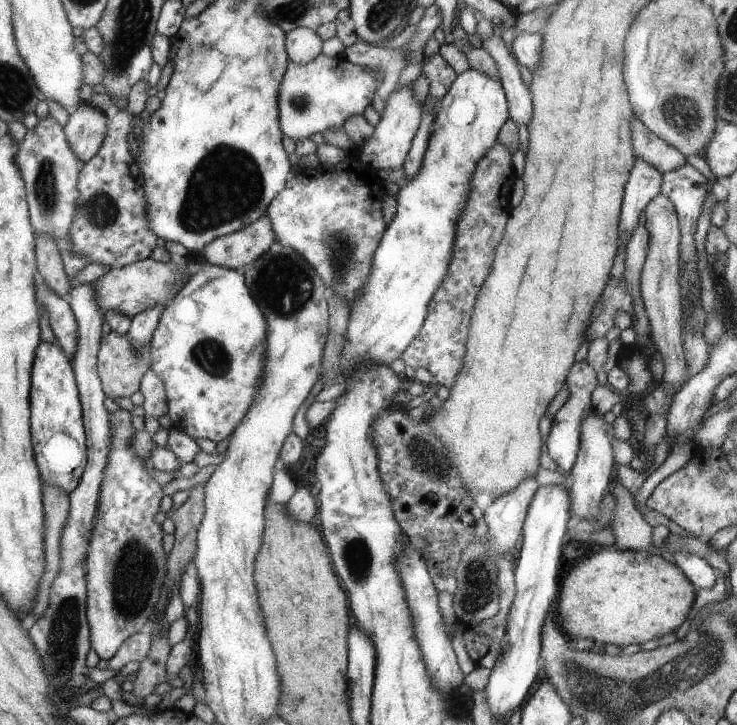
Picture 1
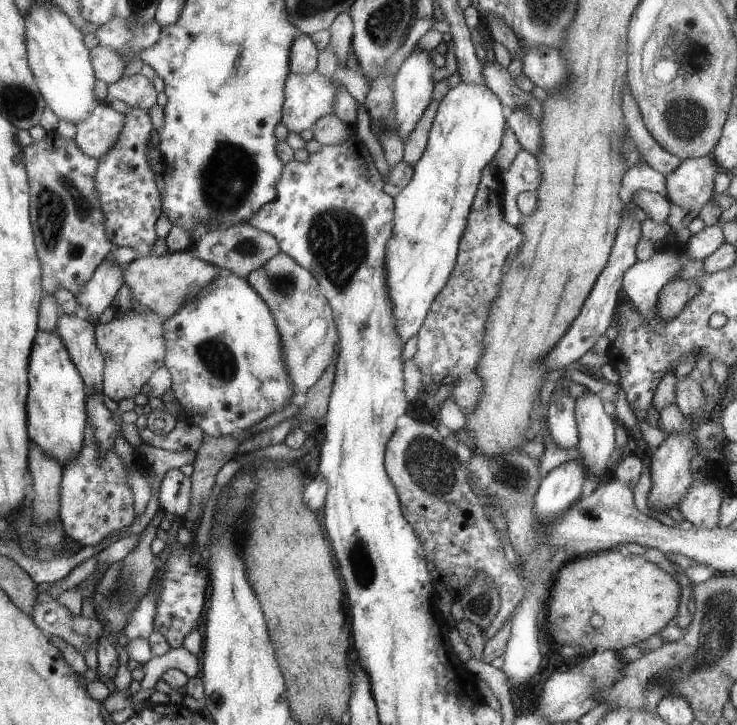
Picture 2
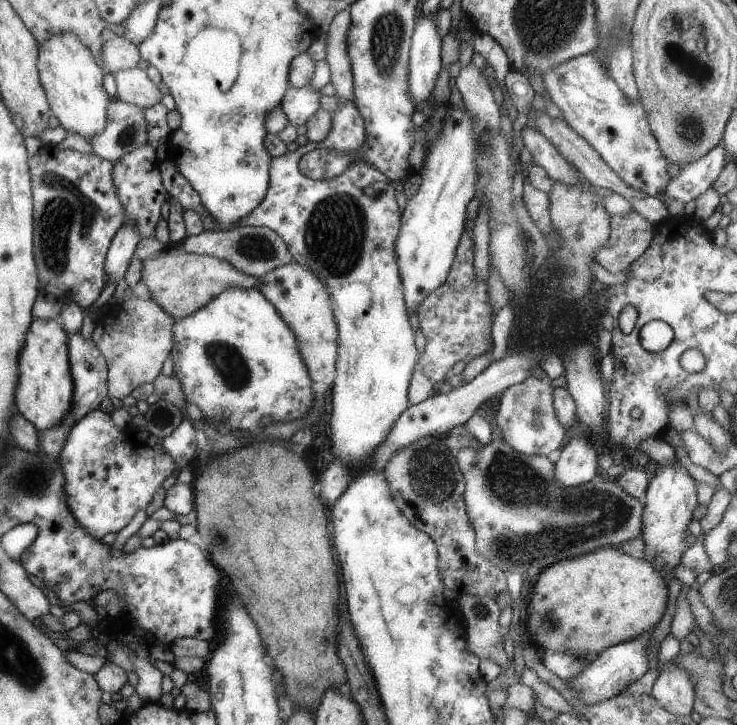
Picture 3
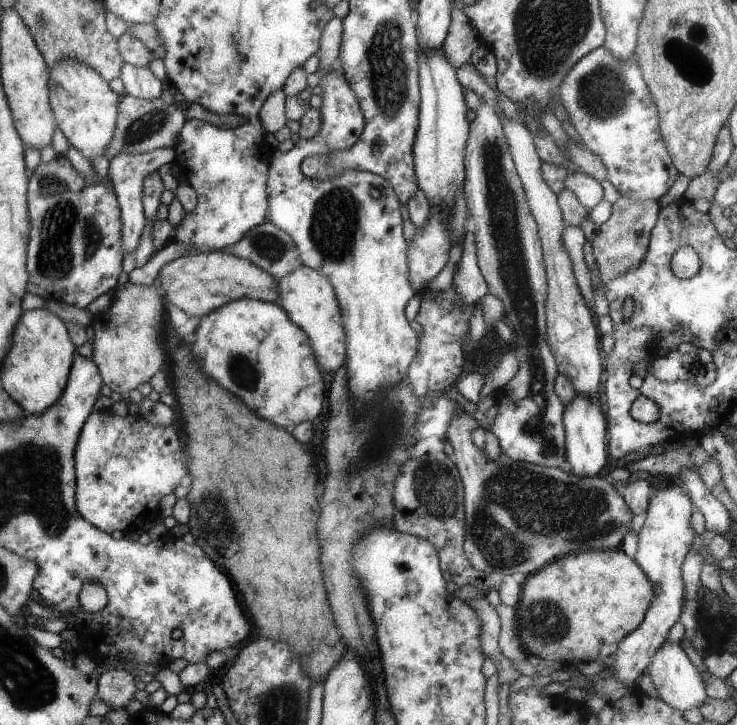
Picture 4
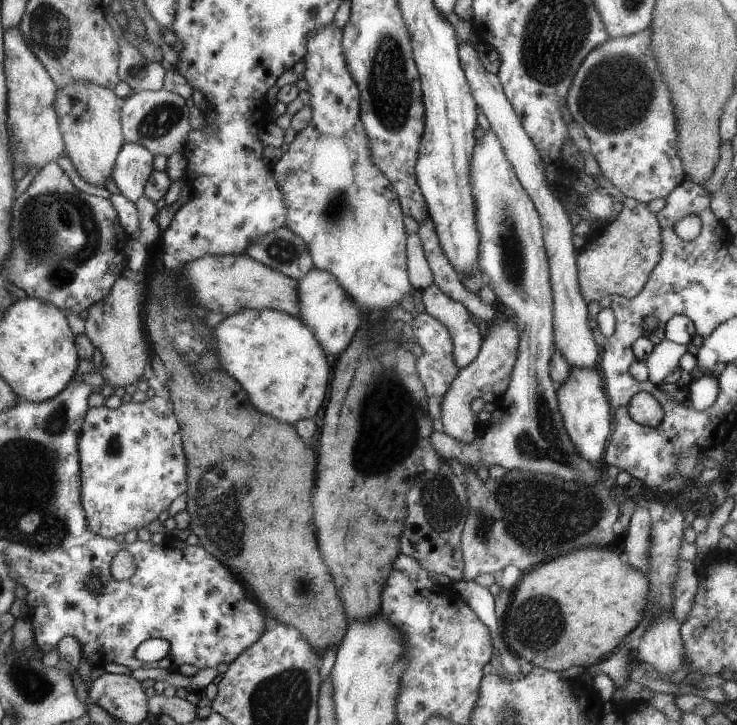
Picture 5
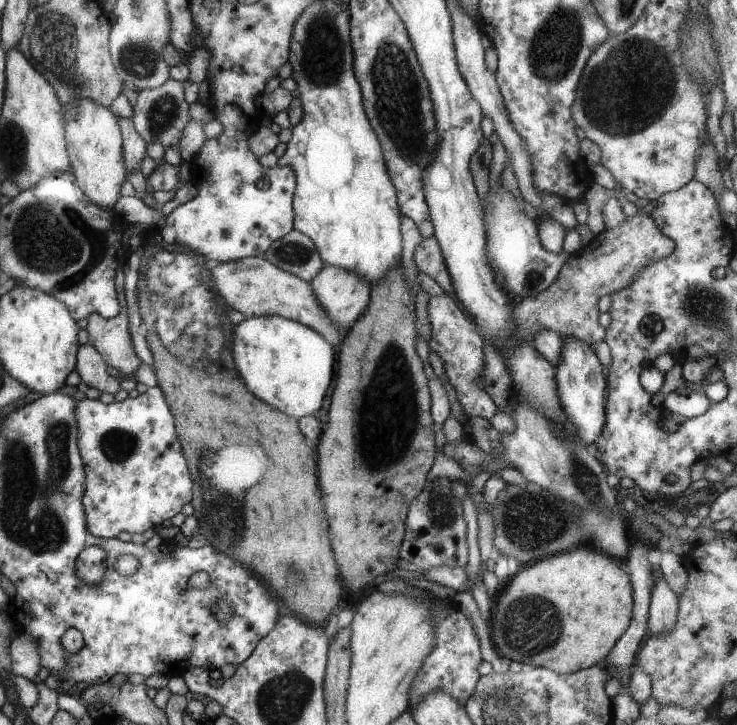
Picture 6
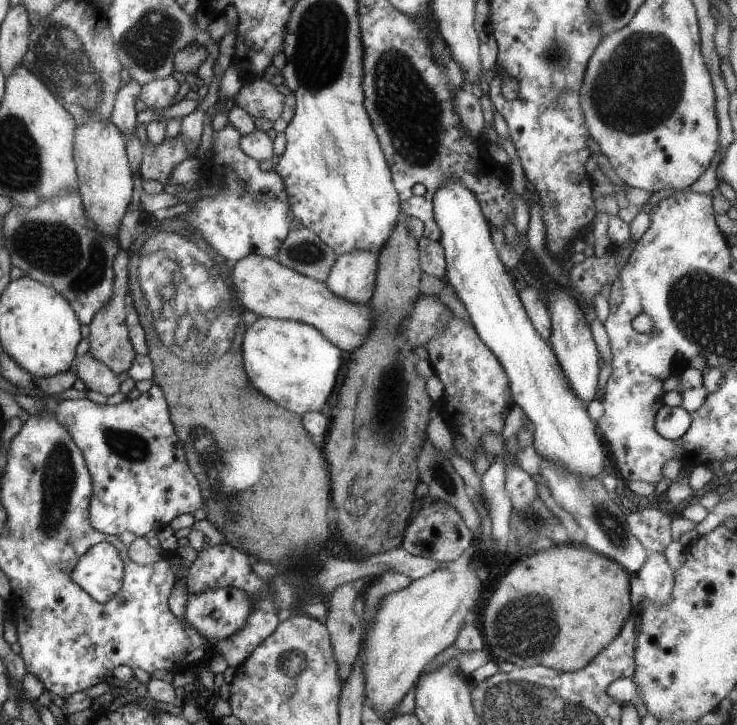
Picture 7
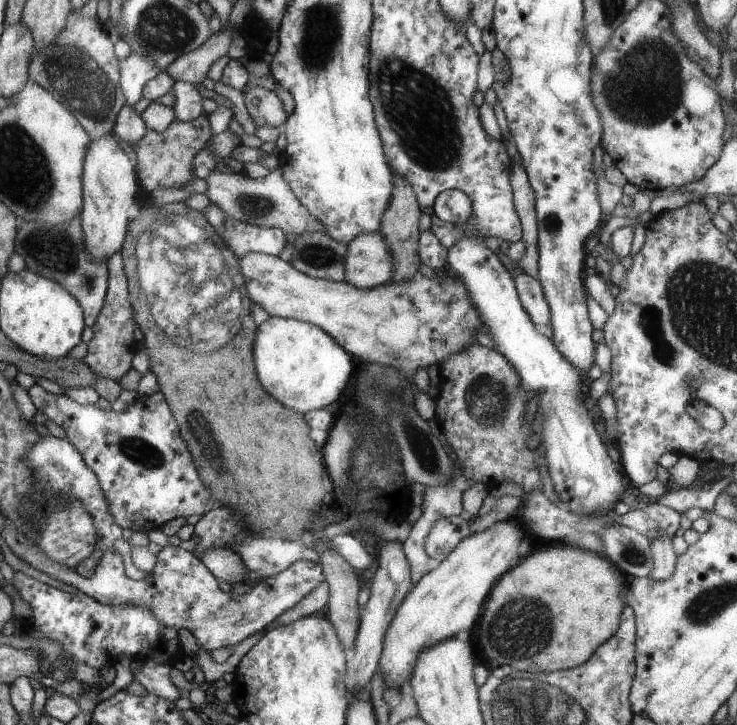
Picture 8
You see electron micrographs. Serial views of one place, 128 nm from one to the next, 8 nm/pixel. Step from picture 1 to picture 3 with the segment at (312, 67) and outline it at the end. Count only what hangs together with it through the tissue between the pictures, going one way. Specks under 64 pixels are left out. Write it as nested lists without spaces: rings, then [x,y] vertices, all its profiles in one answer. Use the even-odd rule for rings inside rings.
[[[309,83],[301,87],[291,85],[279,105],[287,123],[296,128],[305,125],[307,120],[320,110],[321,98],[319,90],[315,90]]]

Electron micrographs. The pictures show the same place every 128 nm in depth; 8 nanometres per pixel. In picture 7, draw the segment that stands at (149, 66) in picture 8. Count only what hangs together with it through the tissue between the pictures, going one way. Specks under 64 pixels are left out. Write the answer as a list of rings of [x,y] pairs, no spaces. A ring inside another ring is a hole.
[[[129,79],[126,84],[120,84],[119,90],[116,92],[113,110],[108,118],[121,134],[131,134],[135,130],[134,105],[141,86],[135,80]]]

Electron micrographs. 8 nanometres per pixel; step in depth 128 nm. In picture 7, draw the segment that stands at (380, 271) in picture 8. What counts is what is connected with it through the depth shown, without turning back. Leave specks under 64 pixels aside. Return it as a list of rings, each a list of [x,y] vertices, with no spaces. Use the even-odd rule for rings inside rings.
[[[353,250],[339,255],[325,278],[327,290],[353,304],[365,304],[373,294],[378,254]]]

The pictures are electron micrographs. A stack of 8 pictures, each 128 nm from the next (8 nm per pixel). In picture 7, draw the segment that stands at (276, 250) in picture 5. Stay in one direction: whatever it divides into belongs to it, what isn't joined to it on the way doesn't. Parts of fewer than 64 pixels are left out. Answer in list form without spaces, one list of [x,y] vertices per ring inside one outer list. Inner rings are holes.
[[[307,228],[289,230],[277,250],[277,262],[303,276],[325,282],[337,256]]]

